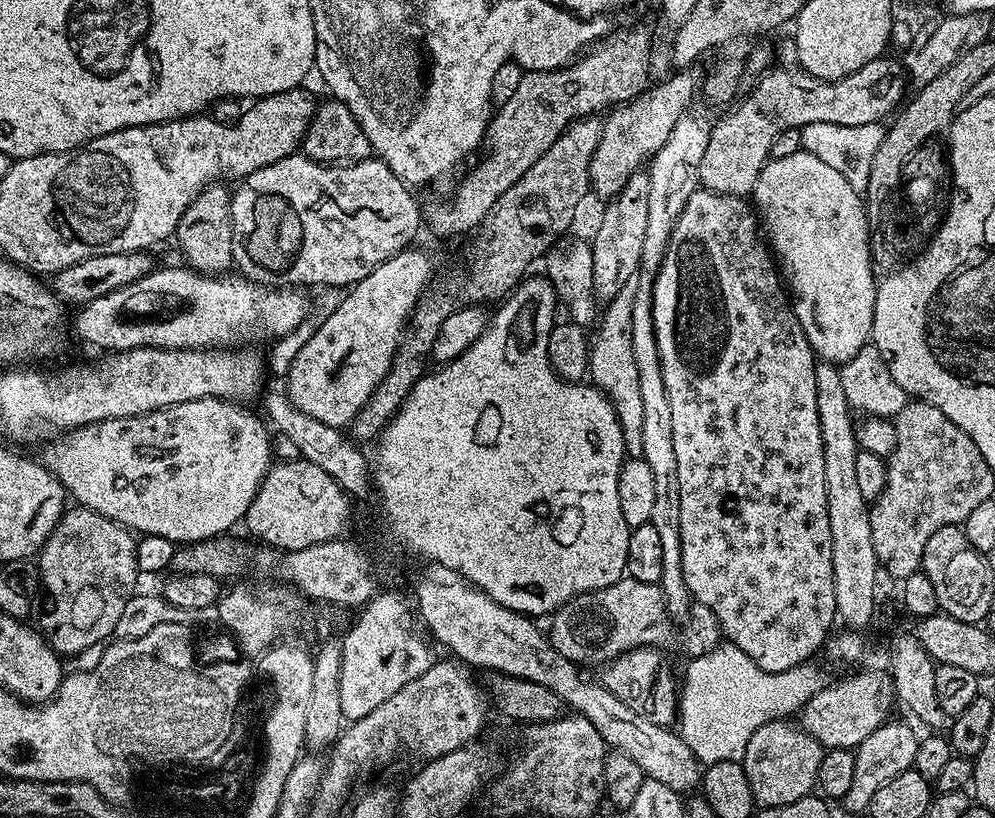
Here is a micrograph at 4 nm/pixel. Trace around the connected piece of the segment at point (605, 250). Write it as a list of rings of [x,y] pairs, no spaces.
[[[647,171],[635,172],[617,196],[607,201],[600,225],[590,236],[593,252],[593,294],[600,302],[618,296],[631,275],[639,273],[642,258],[642,237],[646,234],[646,214],[650,211],[650,182]]]

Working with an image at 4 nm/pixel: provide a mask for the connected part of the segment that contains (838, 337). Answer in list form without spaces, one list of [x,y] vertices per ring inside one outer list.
[[[801,150],[790,154],[790,158],[769,159],[758,174],[758,182],[750,196],[786,281],[792,309],[813,352],[821,361],[844,365],[870,344],[878,283],[877,277],[872,277],[872,244],[868,241],[870,221],[861,193],[856,192],[834,166],[826,166],[822,158],[814,158],[814,154]]]

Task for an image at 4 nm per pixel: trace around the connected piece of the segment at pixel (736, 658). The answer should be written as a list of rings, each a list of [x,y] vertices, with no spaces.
[[[727,642],[689,661],[678,700],[678,733],[704,766],[723,760],[743,761],[746,742],[758,726],[799,713],[800,707],[826,683],[826,677],[813,666],[785,672],[762,670],[738,646]]]

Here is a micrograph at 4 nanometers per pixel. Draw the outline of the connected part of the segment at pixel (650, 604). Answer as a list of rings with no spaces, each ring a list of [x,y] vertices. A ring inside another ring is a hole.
[[[631,578],[619,580],[605,588],[595,588],[593,592],[584,592],[581,596],[573,596],[551,613],[551,620],[552,625],[547,626],[546,635],[553,647],[558,654],[579,666],[603,666],[623,652],[635,648],[664,646],[672,636],[673,624],[668,611],[664,609],[660,585]]]

